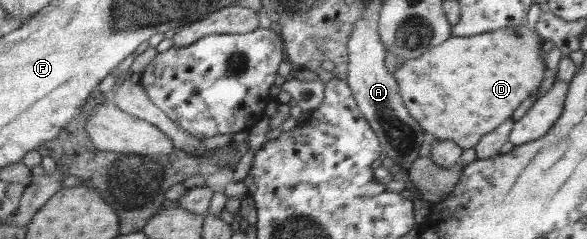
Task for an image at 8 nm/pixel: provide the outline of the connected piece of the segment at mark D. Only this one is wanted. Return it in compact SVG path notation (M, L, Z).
M526 25L471 37L453 35L421 57L406 60L394 74L400 82L400 94L404 97L409 113L420 122L425 133L431 133L434 139L453 140L463 149L471 149L480 143L483 136L495 131L511 118L525 100L535 95L547 71L544 42L545 39L536 28Z

